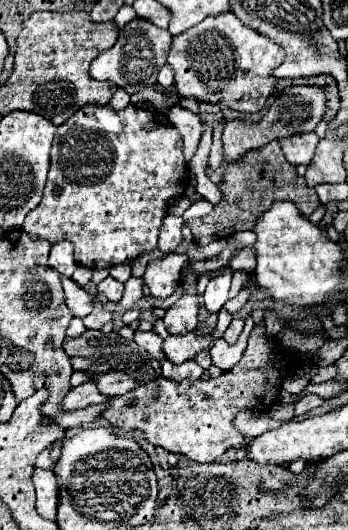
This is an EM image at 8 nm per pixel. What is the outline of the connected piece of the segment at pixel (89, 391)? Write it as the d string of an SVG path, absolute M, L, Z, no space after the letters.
M81 383L77 387L71 387L69 393L65 395L65 399L61 401L61 409L63 411L75 411L75 409L83 409L87 405L93 405L93 403L101 403L105 401L107 397L99 395L95 383Z

